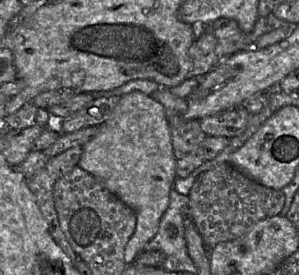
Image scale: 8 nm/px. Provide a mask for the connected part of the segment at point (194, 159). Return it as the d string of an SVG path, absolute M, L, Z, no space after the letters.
M160 87L150 96L165 109L176 159L176 176L186 178L205 161L202 143L207 135L202 131L199 120L185 118L186 98L173 95L166 87Z

